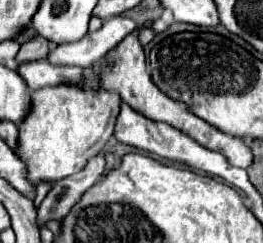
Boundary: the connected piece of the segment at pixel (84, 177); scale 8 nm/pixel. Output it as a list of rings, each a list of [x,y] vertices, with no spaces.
[[[105,153],[89,159],[89,163],[75,175],[57,181],[37,209],[39,225],[45,225],[47,219],[57,221],[63,219],[69,213],[69,209],[79,201],[79,197],[101,177],[103,171],[105,171]]]

